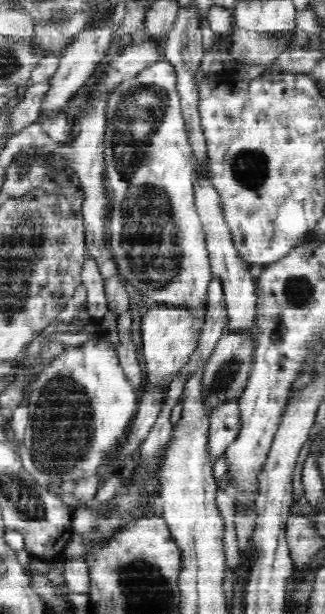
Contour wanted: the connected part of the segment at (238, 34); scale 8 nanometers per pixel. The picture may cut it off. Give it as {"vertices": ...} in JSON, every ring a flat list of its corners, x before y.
{"vertices":[[234,27,231,30,231,43,228,46,229,59,245,66,261,66,275,60,282,53,279,51,281,46,283,43,280,40]]}

